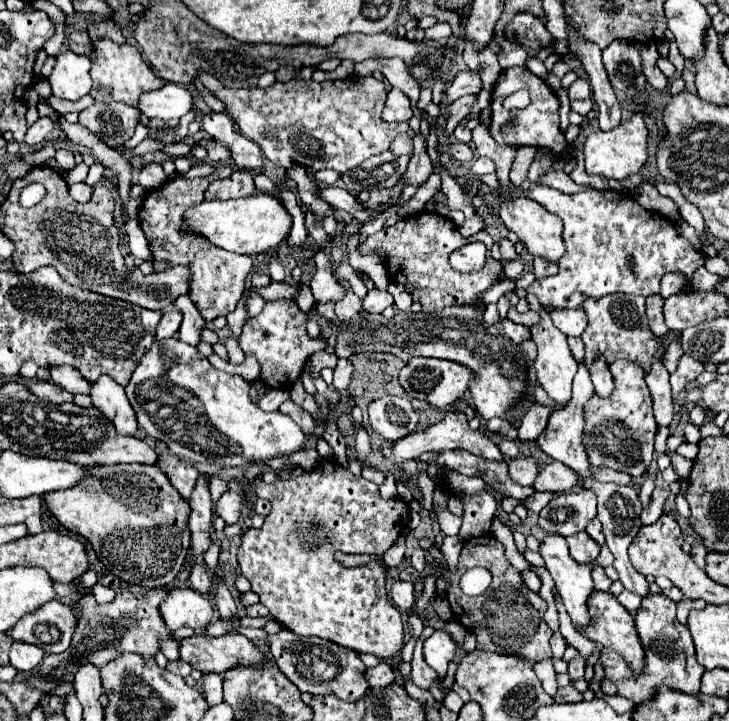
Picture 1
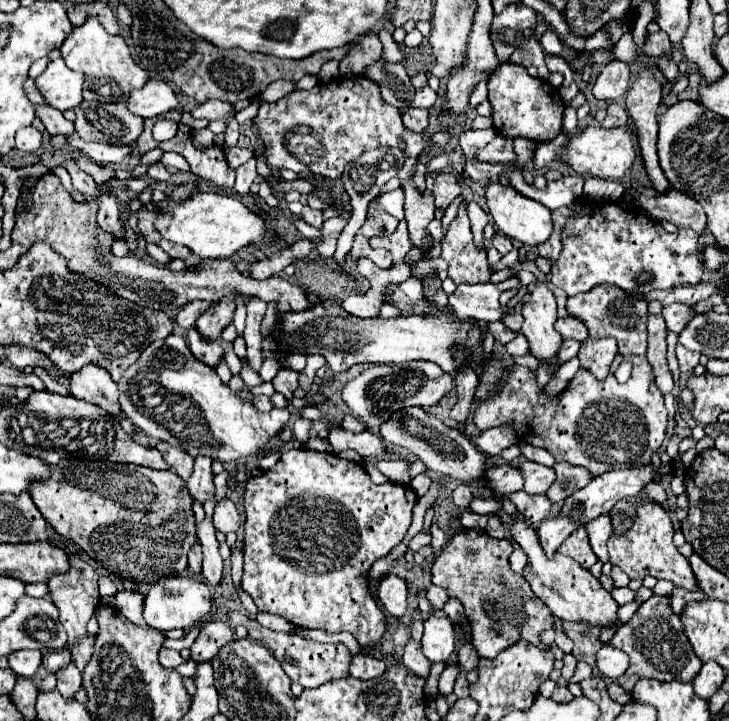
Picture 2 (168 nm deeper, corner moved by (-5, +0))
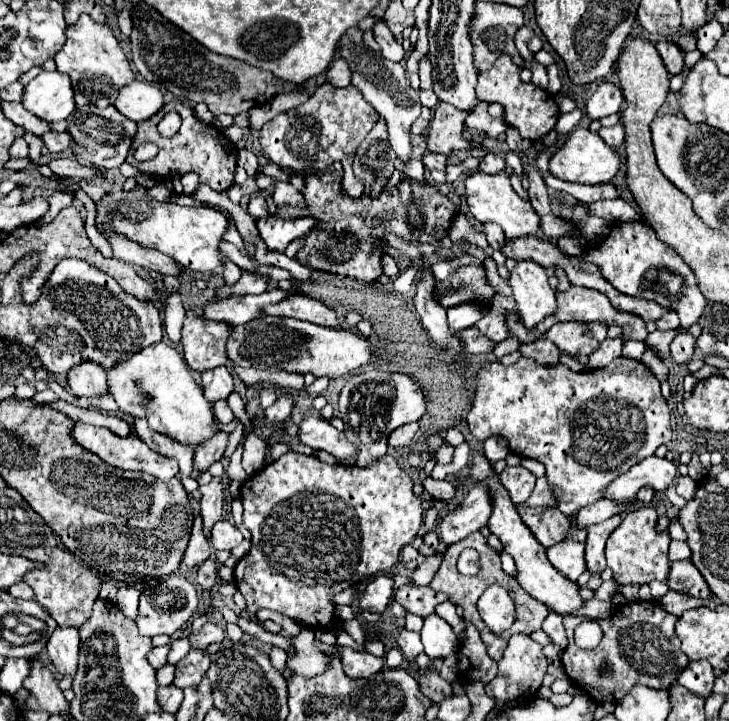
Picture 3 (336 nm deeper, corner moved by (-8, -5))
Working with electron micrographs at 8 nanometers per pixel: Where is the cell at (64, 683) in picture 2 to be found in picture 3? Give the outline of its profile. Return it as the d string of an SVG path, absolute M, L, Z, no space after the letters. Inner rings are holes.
M57 629L51 639L47 641L47 655L57 667L57 673L75 677L77 673L77 659L79 659L79 645L81 637L77 629Z

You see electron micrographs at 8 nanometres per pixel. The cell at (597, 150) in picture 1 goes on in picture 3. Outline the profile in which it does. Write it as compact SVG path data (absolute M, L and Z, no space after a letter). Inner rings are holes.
M577 127L573 133L567 135L567 141L563 147L557 149L557 153L549 159L549 173L555 175L561 181L573 181L583 185L597 185L597 183L609 183L621 167L621 153L613 147L609 147L599 133L593 133L589 129Z

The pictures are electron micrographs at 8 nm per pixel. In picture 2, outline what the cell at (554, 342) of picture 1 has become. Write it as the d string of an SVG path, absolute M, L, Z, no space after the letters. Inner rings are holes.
M530 282L528 284L528 294L530 298L522 302L522 316L524 316L524 322L522 322L522 334L528 338L530 342L530 352L536 356L536 358L542 358L544 362L548 364L554 364L554 368L558 368L556 364L556 352L562 344L562 336L554 330L554 322L558 320L558 314L556 314L556 300L554 300L554 294L550 290L550 286L546 282Z

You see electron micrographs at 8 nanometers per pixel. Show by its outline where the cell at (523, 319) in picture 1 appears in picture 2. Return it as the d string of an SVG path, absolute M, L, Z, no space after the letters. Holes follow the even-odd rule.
M504 312L504 316L502 316L502 324L504 324L506 328L510 328L510 330L518 332L518 330L520 330L520 326L522 326L522 314Z

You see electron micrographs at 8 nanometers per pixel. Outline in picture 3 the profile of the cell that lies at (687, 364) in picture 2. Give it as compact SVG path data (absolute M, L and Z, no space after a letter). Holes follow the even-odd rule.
M687 331L679 333L673 343L671 343L671 357L677 365L683 365L683 363L689 363L693 359L693 353L695 353L695 337Z

